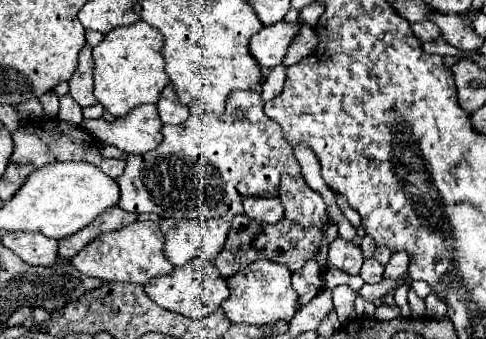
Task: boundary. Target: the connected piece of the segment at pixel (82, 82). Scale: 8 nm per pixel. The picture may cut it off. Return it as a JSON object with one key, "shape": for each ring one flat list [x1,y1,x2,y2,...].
{"shape":[[85,46,79,54,79,66,69,82,69,88,71,88,71,98,87,108,87,106,95,106,99,104,97,98,93,96,93,58,91,58,91,48]]}

